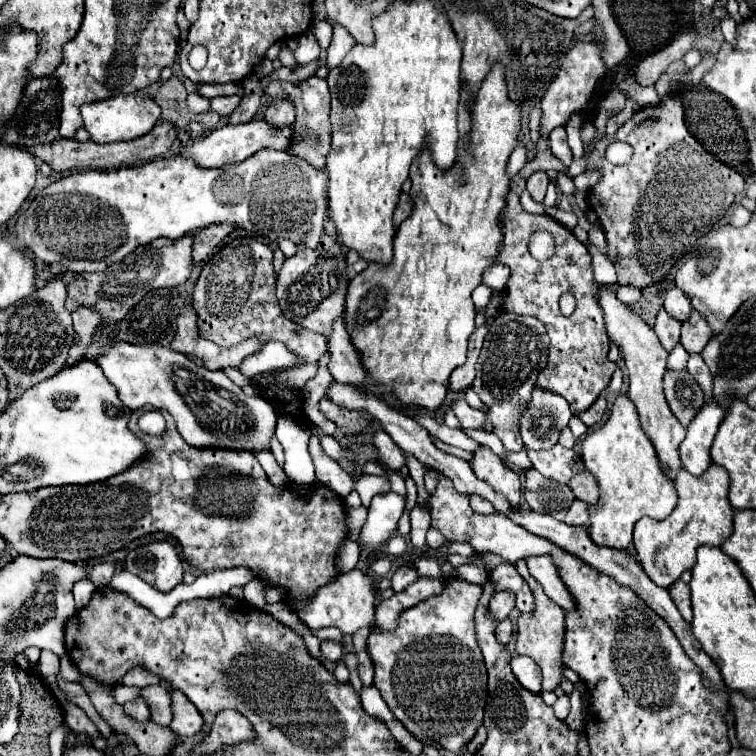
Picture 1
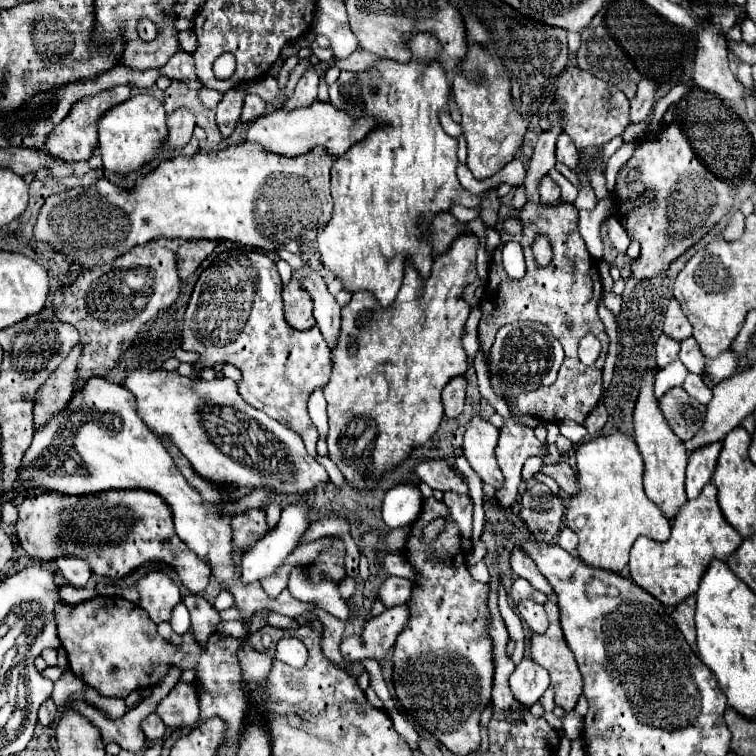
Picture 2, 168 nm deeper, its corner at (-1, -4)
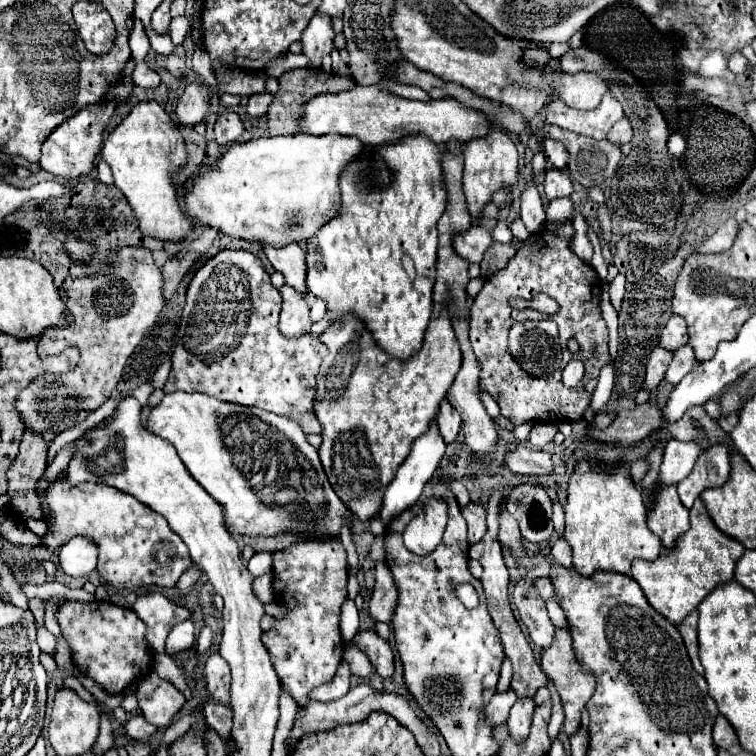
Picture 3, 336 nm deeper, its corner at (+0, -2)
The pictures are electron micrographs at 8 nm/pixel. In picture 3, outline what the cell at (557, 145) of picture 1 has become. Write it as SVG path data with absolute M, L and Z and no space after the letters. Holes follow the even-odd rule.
M545 139L543 141L543 151L545 151L547 159L555 165L555 169L565 169L565 165L569 161L569 153L567 153L567 149L559 141Z

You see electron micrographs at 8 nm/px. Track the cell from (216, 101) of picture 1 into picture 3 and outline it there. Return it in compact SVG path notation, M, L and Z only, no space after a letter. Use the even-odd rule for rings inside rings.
M235 111L221 115L215 123L215 139L219 145L239 141L241 133L243 133L243 121L241 121L239 113L235 113Z

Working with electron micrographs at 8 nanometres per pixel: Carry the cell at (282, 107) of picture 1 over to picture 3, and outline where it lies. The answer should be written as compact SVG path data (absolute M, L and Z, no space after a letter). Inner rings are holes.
M319 13L313 15L313 19L309 21L307 29L303 31L303 55L311 61L309 69L319 69L321 67L321 59L325 55L331 55L333 49L333 29L331 29L331 19L329 17L319 17Z

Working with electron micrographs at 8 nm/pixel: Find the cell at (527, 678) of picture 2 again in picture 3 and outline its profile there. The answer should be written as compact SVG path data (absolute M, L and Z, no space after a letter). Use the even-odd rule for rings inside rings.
M529 695L517 699L515 705L511 707L507 725L509 725L511 735L515 737L515 741L523 741L523 739L527 737L527 729L529 729L529 725L531 725L533 709L535 709L535 703L533 703L533 699L531 699Z

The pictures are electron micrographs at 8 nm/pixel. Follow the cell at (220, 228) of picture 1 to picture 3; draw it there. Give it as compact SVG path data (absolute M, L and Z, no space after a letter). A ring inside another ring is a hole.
M187 253L181 259L177 259L177 257L167 259L167 263L161 267L163 269L163 279L165 279L165 285L163 285L165 299L171 299L171 295L177 289L177 285L181 283L185 273L191 269L193 261L197 261L197 259L199 259L199 253Z

